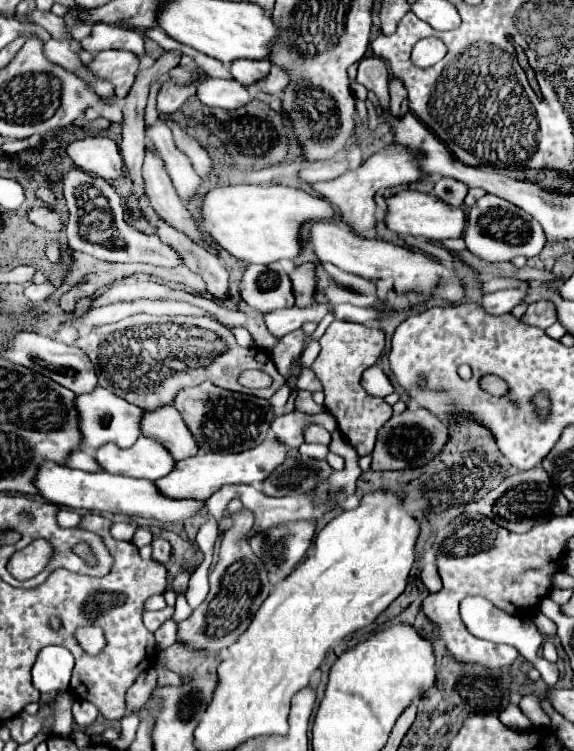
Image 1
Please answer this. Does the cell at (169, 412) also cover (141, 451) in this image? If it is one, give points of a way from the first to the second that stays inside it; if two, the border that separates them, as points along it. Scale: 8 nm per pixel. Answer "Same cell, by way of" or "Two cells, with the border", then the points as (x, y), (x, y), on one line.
Two cells, with the border (142, 434), (149, 439), (155, 439), (155, 441), (162, 443), (163, 447), (174, 457), (176, 462)

